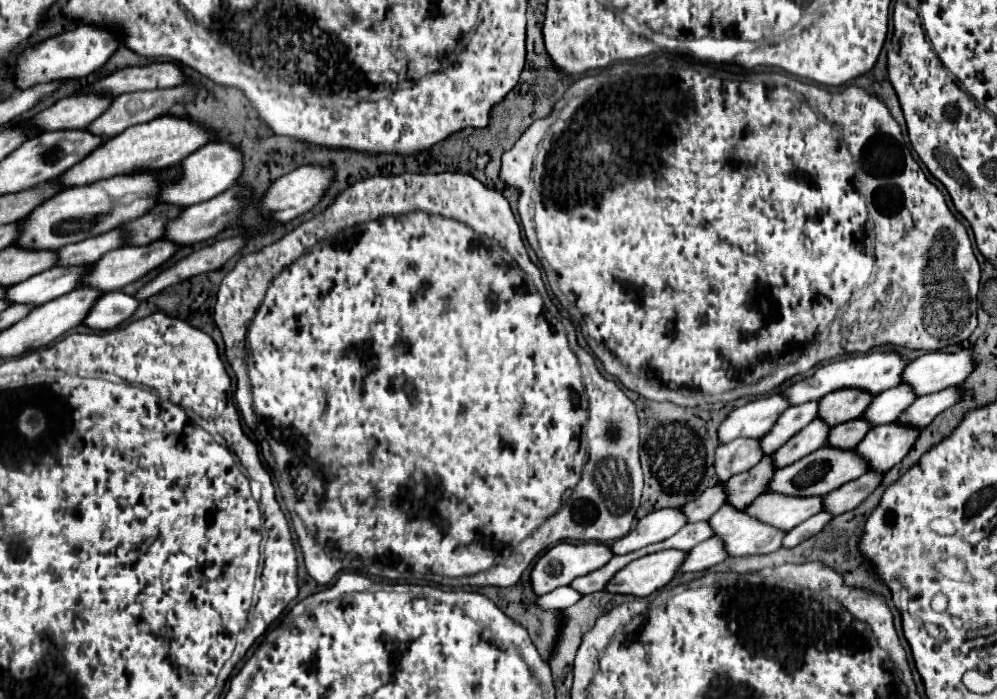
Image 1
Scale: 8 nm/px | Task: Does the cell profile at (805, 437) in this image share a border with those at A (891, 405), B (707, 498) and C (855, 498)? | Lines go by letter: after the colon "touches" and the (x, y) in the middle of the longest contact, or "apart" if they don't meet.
A: apart
B: apart
C: apart

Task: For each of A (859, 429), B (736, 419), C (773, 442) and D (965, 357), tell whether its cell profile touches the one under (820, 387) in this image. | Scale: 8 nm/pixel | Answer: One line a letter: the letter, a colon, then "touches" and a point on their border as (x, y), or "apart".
A: apart
B: touches (786, 398)
C: touches (804, 403)
D: touches (903, 372)

